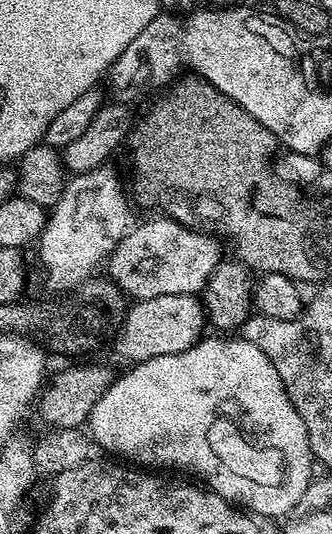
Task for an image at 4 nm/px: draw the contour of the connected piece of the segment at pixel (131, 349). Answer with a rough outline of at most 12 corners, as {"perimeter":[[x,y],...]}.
{"perimeter":[[197,295],[136,300],[111,346],[125,365],[183,353],[207,330]]}

